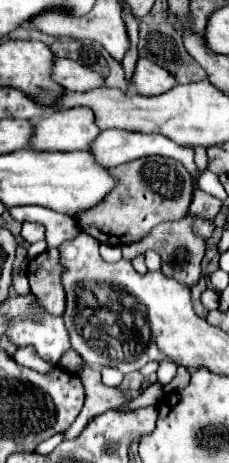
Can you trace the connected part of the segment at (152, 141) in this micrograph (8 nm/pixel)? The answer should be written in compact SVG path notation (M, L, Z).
M104 130L96 144L90 148L106 168L114 168L118 164L144 158L144 156L166 156L180 160L188 170L198 176L198 168L194 164L194 150L190 146L178 146L170 138L162 134L144 134L144 132L128 132L128 130Z

